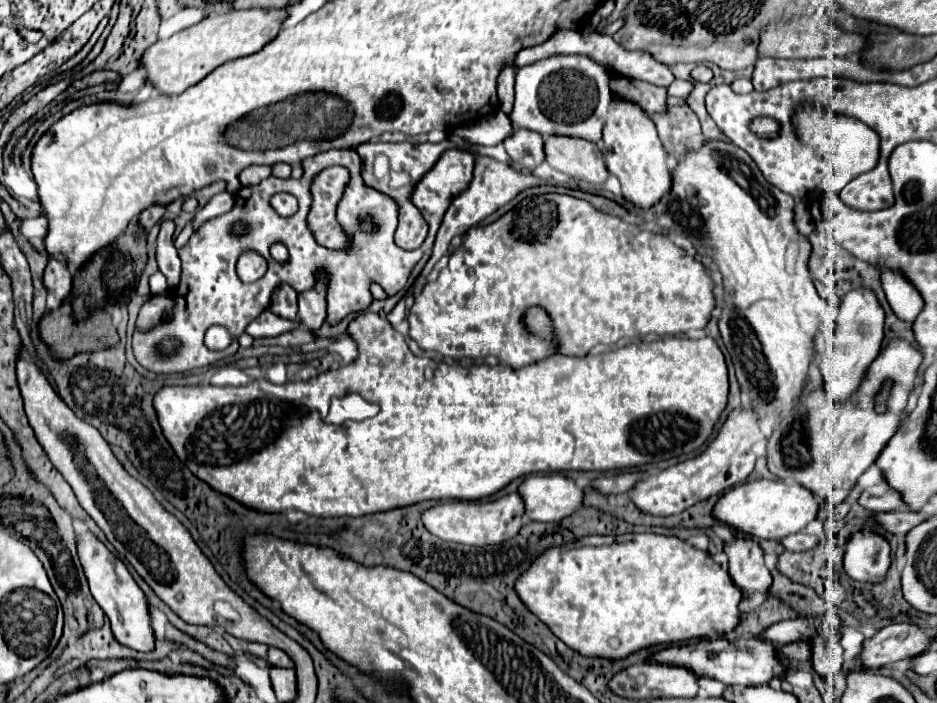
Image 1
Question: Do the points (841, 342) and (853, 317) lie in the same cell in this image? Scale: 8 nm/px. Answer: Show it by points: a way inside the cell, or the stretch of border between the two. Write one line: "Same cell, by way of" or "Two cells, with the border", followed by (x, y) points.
Same cell, by way of (845, 329)

